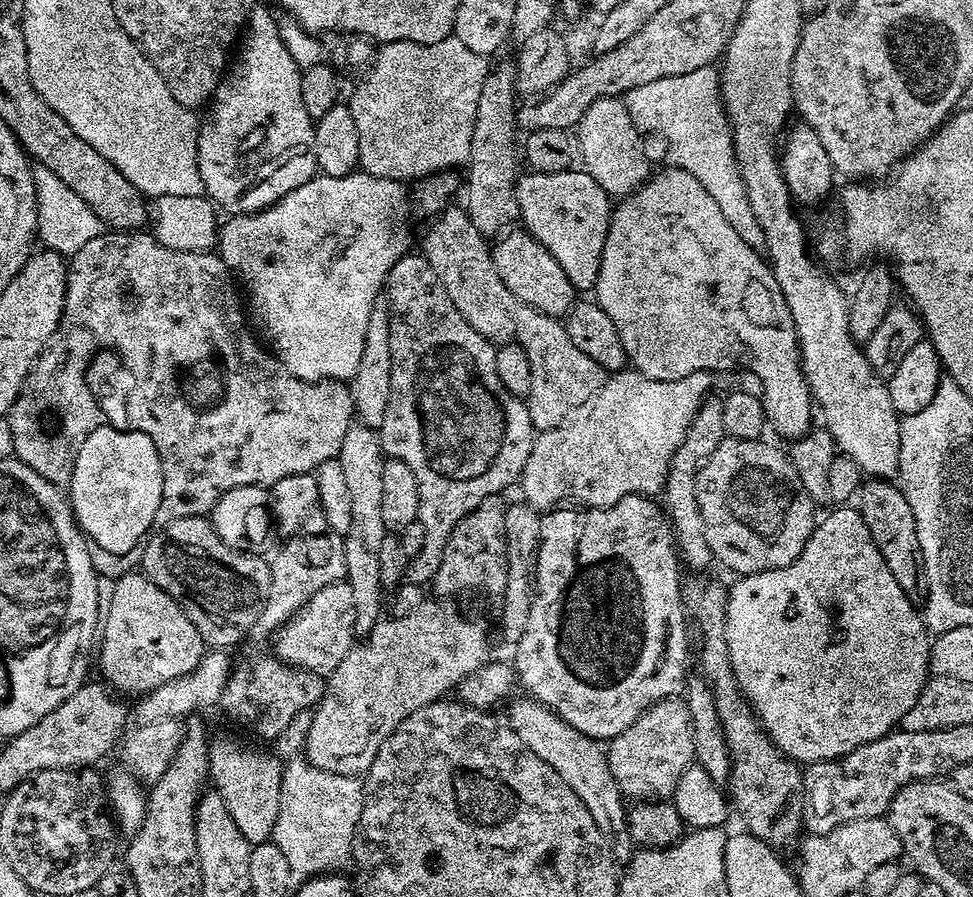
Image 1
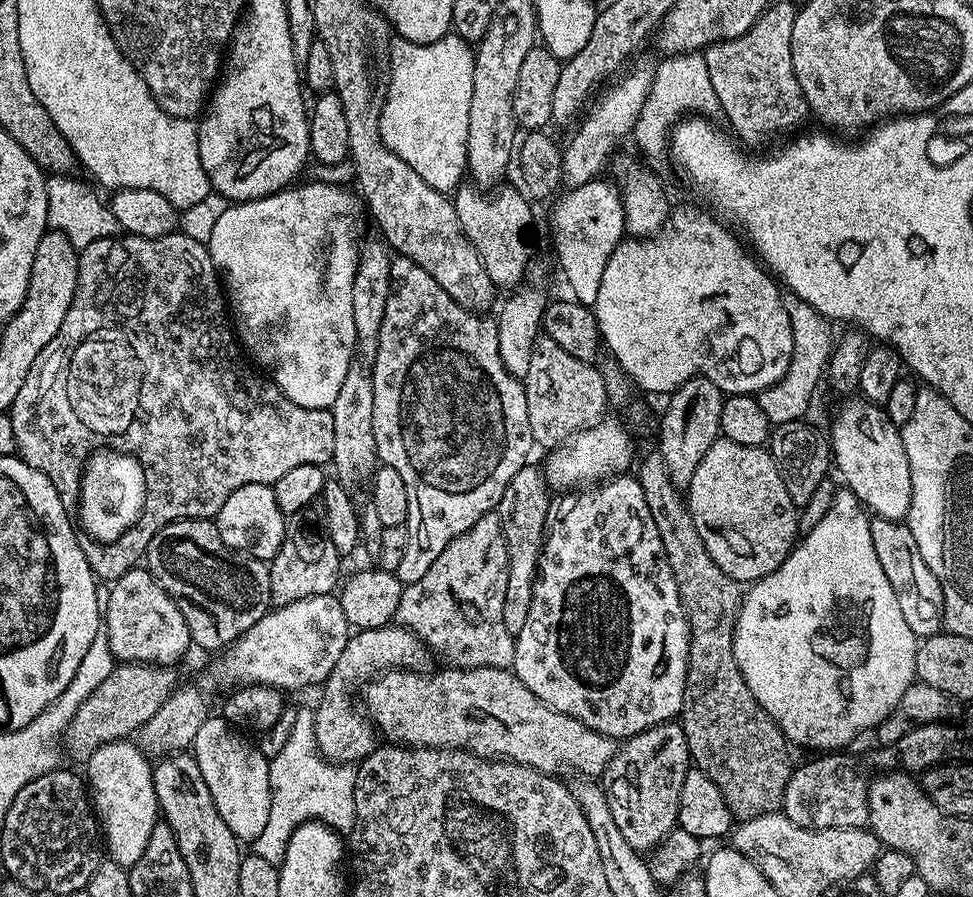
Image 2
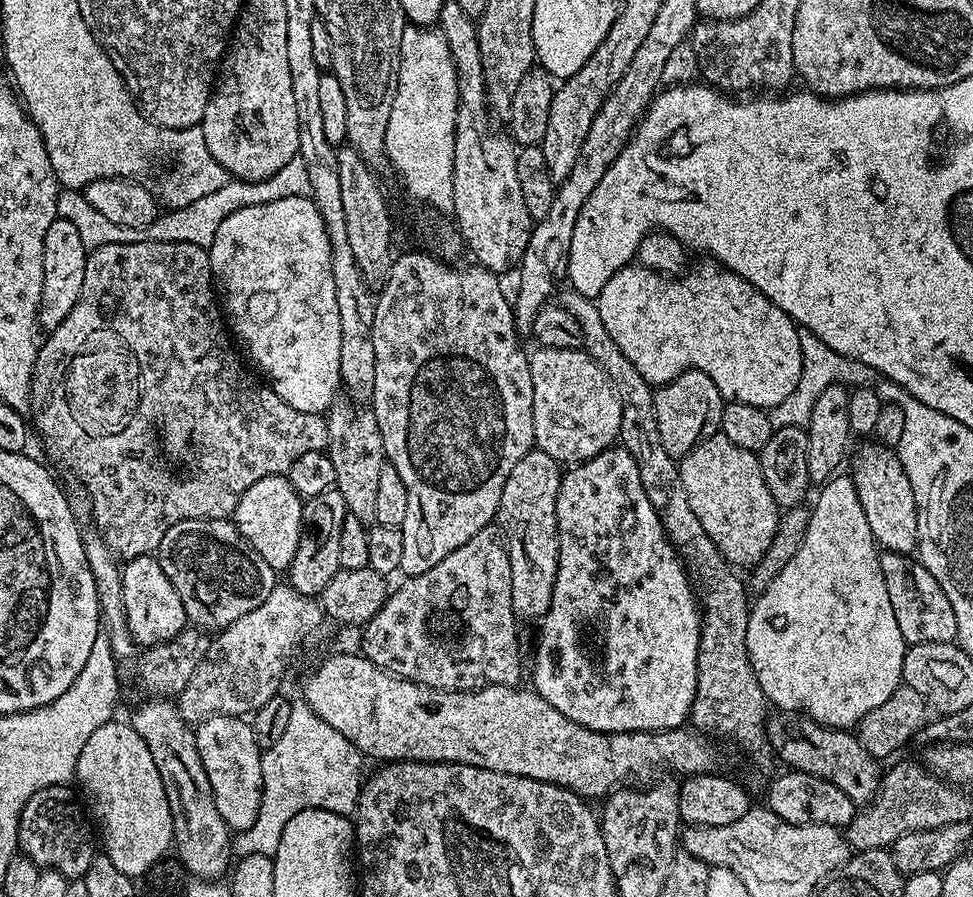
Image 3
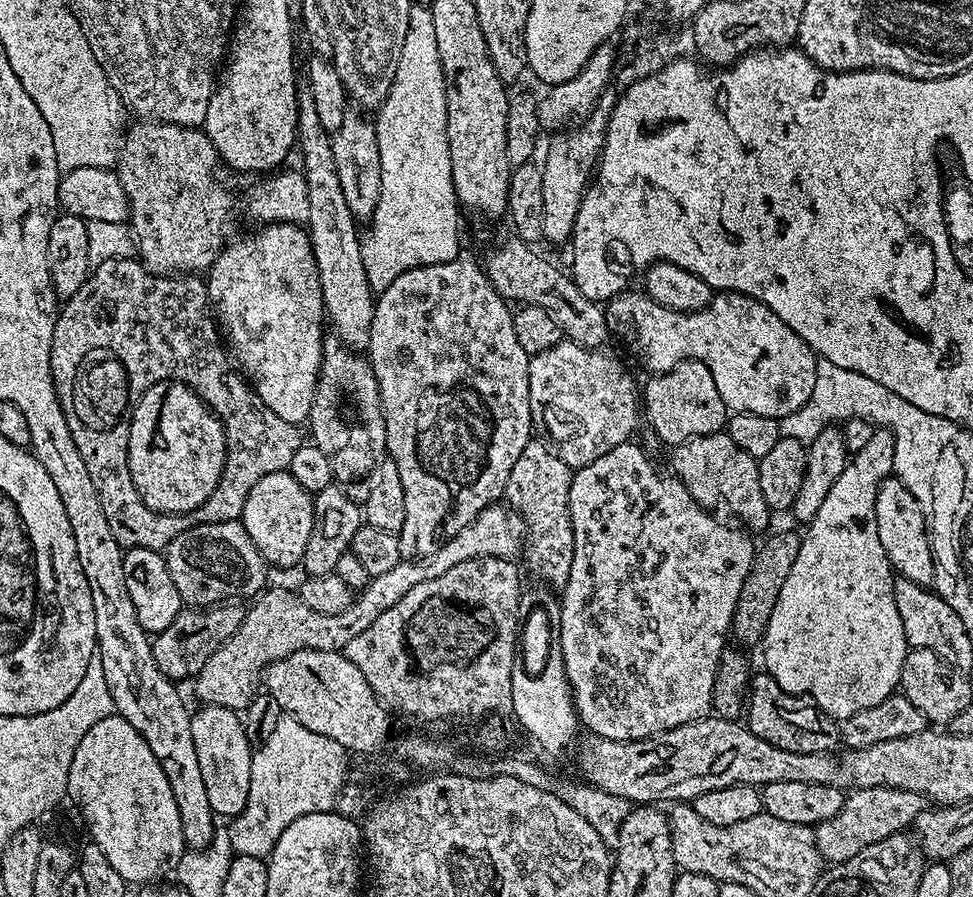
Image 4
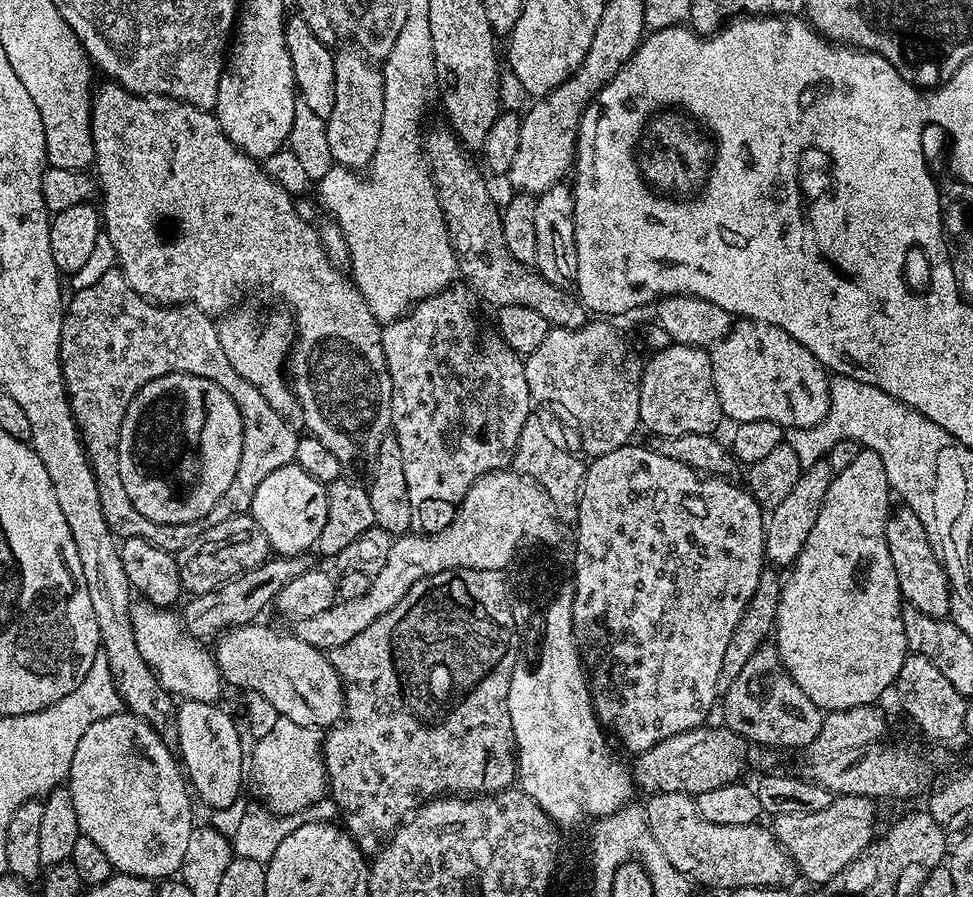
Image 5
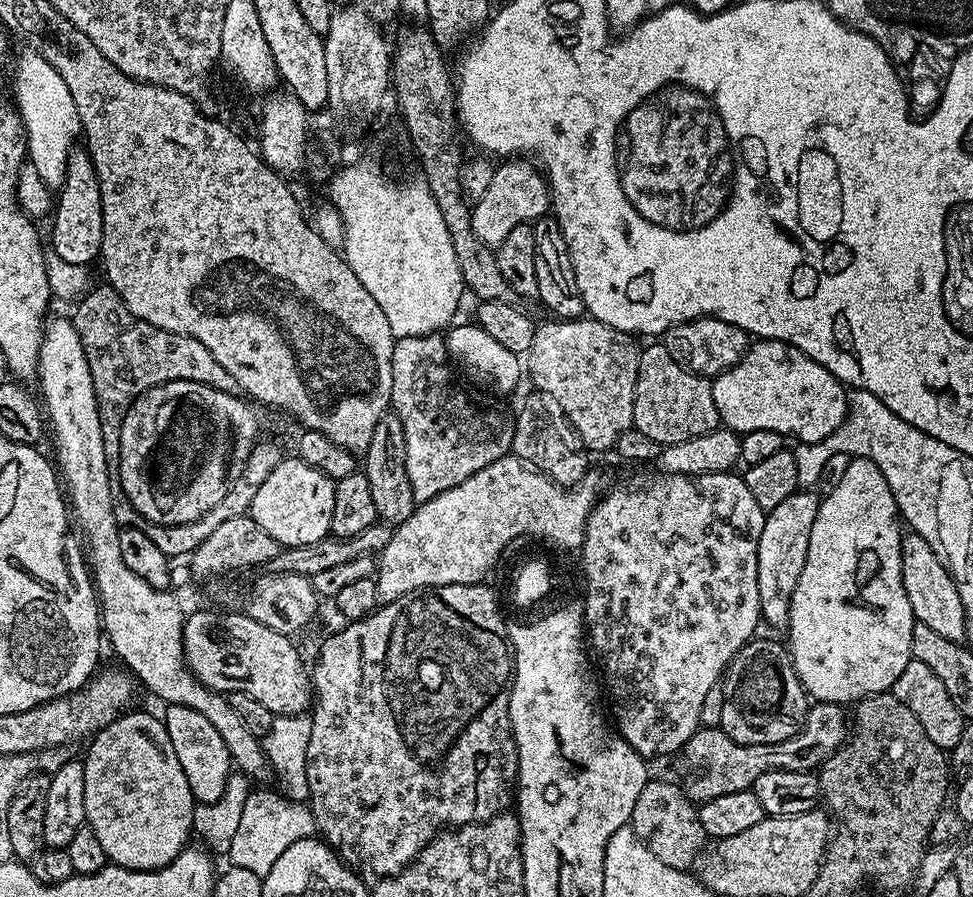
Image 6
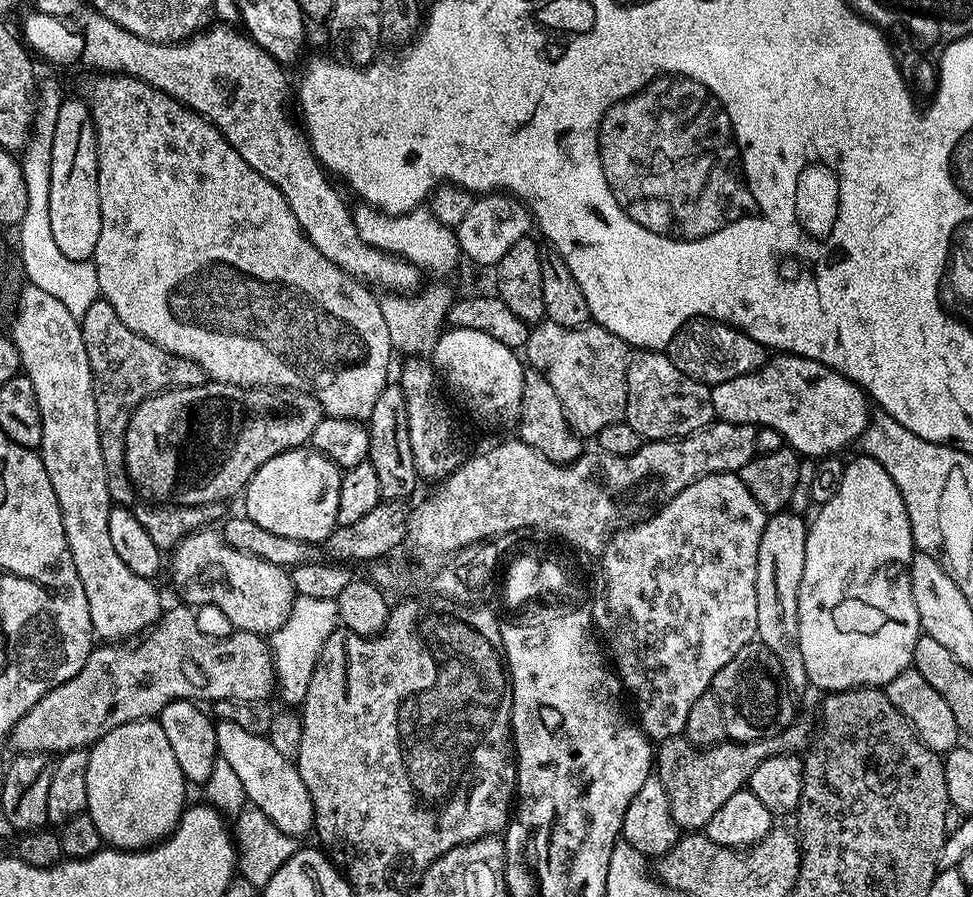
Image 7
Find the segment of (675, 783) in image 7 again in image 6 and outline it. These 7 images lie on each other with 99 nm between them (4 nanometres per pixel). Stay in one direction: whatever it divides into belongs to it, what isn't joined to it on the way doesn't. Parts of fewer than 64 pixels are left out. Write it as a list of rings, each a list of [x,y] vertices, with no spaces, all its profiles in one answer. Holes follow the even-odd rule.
[[[816,702],[809,707],[804,725],[786,742],[773,744],[739,744],[725,734],[723,728],[699,727],[682,749],[684,768],[688,773],[682,779],[682,787],[689,800],[699,806],[718,798],[721,794],[738,794],[751,789],[752,784],[766,770],[798,770],[816,772],[826,763],[848,738],[849,721],[843,704]]]

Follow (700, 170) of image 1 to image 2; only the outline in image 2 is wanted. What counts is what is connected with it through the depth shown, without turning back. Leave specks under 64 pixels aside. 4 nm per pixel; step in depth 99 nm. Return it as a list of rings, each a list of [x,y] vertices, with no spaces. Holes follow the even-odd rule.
[[[683,52],[657,63],[650,94],[646,96],[631,137],[644,155],[658,160],[663,154],[665,157],[672,128],[687,114],[701,114],[703,117],[712,118],[720,113],[720,103],[714,86],[711,85],[703,53]]]

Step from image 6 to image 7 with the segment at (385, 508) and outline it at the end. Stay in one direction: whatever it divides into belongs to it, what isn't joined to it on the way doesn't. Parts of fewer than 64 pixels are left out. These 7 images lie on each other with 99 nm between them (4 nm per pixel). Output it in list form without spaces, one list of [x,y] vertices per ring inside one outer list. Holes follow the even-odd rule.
[[[390,382],[384,387],[382,394],[378,394],[378,402],[374,402],[374,410],[367,418],[366,427],[370,434],[367,460],[378,473],[378,490],[381,500],[407,501],[408,495],[416,488],[418,477],[414,466],[414,450],[410,450],[406,398],[399,383]]]

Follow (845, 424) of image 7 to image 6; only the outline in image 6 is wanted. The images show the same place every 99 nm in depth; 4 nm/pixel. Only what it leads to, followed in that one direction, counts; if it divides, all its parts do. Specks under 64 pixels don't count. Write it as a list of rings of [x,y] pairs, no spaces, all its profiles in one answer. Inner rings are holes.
[[[761,340],[749,343],[748,353],[740,361],[712,380],[714,406],[718,406],[720,423],[736,434],[754,430],[774,430],[779,436],[797,436],[804,446],[821,444],[822,438],[830,438],[838,426],[848,417],[848,397],[845,385],[826,366],[814,362],[793,344],[781,340]]]

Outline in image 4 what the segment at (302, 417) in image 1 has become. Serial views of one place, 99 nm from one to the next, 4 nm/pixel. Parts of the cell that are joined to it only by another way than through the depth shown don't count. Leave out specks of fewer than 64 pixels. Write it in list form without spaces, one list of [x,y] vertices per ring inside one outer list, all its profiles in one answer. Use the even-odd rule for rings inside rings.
[[[136,258],[107,260],[89,271],[88,281],[81,286],[78,294],[63,301],[50,350],[52,381],[56,387],[56,397],[68,419],[74,446],[78,446],[78,454],[82,454],[82,462],[86,462],[86,470],[90,470],[90,482],[94,482],[94,490],[98,490],[102,514],[106,514],[106,522],[110,522],[110,534],[114,534],[121,549],[164,550],[179,532],[193,524],[240,520],[254,482],[266,478],[266,474],[285,471],[294,454],[298,454],[302,443],[301,429],[286,422],[286,418],[278,418],[278,414],[262,402],[255,388],[234,367],[226,348],[224,353],[223,347],[222,332],[208,302],[207,283],[196,274],[149,272]],[[165,382],[189,384],[224,424],[226,451],[220,481],[218,486],[214,486],[214,494],[210,494],[210,498],[206,498],[206,502],[202,502],[202,506],[195,508],[190,515],[155,512],[148,508],[146,502],[140,500],[128,469],[128,431],[132,408],[142,394],[150,390],[150,386]]]

